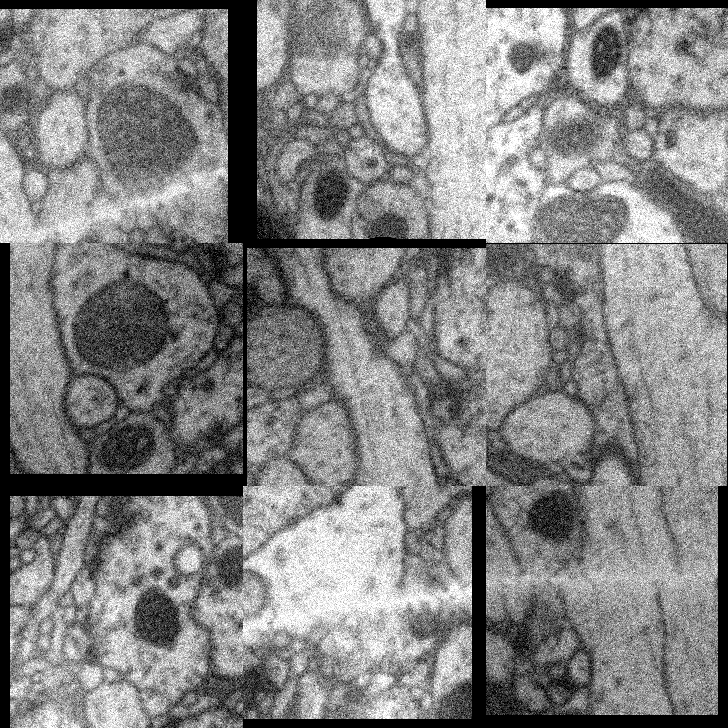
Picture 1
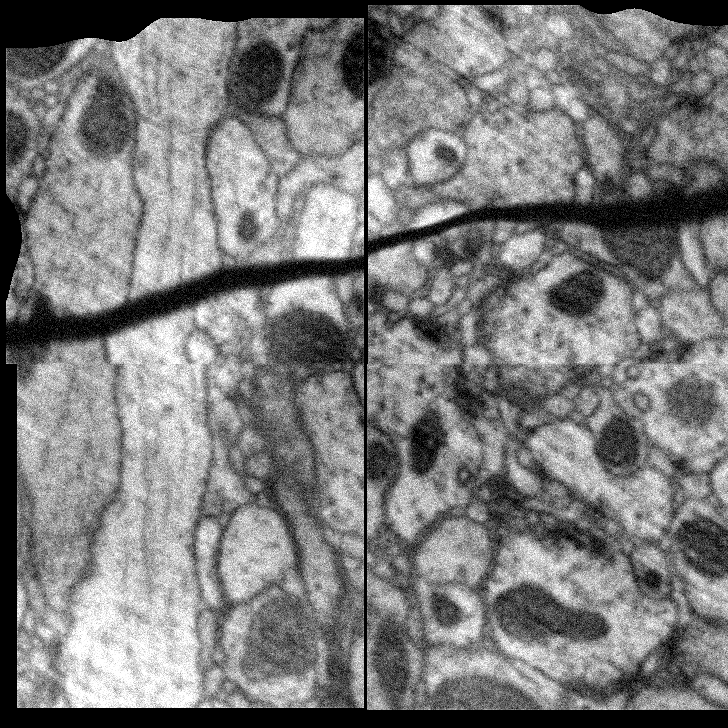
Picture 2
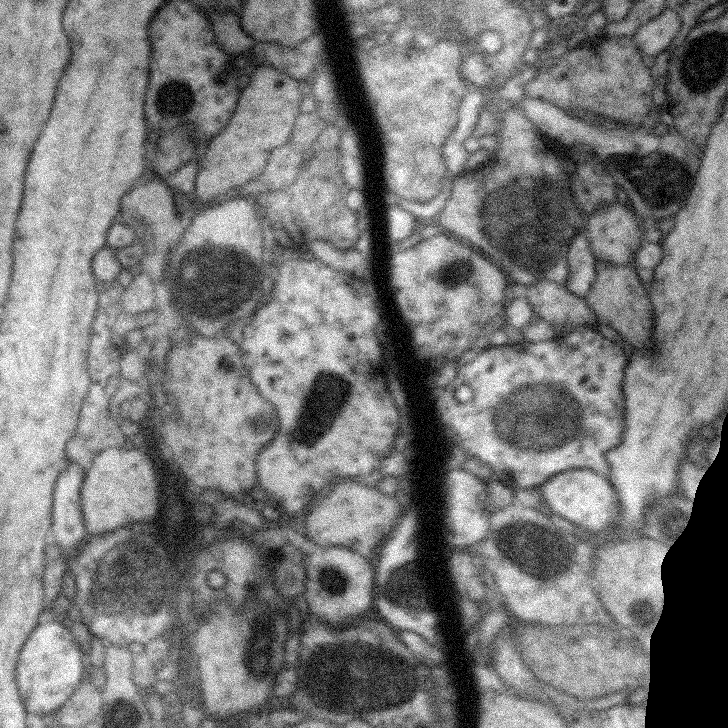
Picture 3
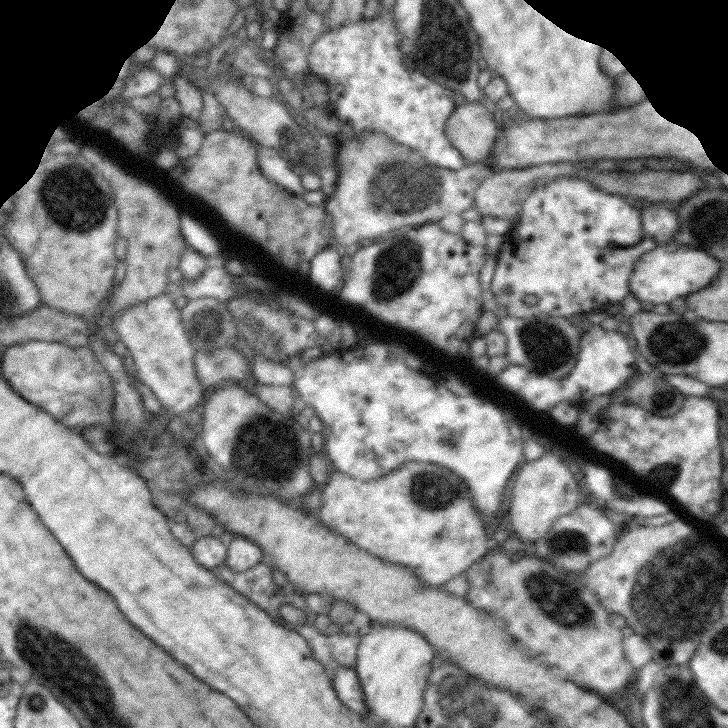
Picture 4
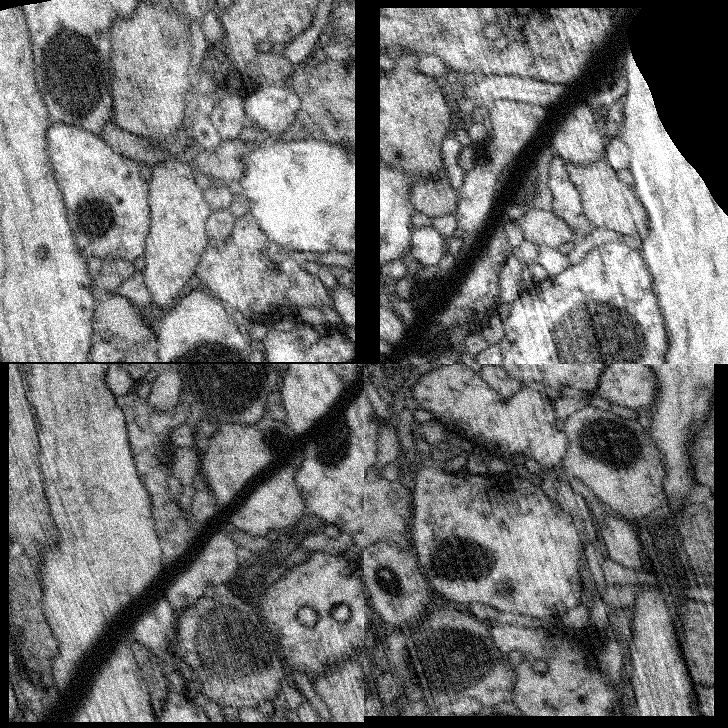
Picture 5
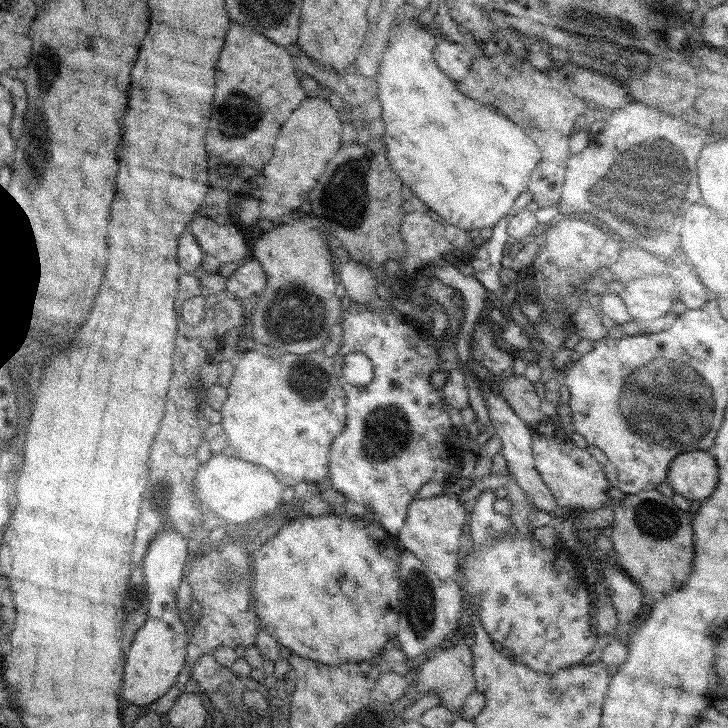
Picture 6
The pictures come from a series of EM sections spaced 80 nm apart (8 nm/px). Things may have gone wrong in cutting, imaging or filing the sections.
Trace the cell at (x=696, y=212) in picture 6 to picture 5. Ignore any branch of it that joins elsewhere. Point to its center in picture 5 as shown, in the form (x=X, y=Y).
(x=610, y=203)

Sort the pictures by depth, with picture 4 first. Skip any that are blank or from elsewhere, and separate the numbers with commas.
4, 2, 3, 5, 1, 6

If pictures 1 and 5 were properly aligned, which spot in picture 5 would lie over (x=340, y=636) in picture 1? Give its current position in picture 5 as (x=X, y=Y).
(x=317, y=273)

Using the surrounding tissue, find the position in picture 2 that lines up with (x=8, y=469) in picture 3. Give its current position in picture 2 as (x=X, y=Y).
(x=150, y=541)

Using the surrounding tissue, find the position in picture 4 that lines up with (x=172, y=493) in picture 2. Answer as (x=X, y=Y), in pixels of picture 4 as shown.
(x=302, y=692)

